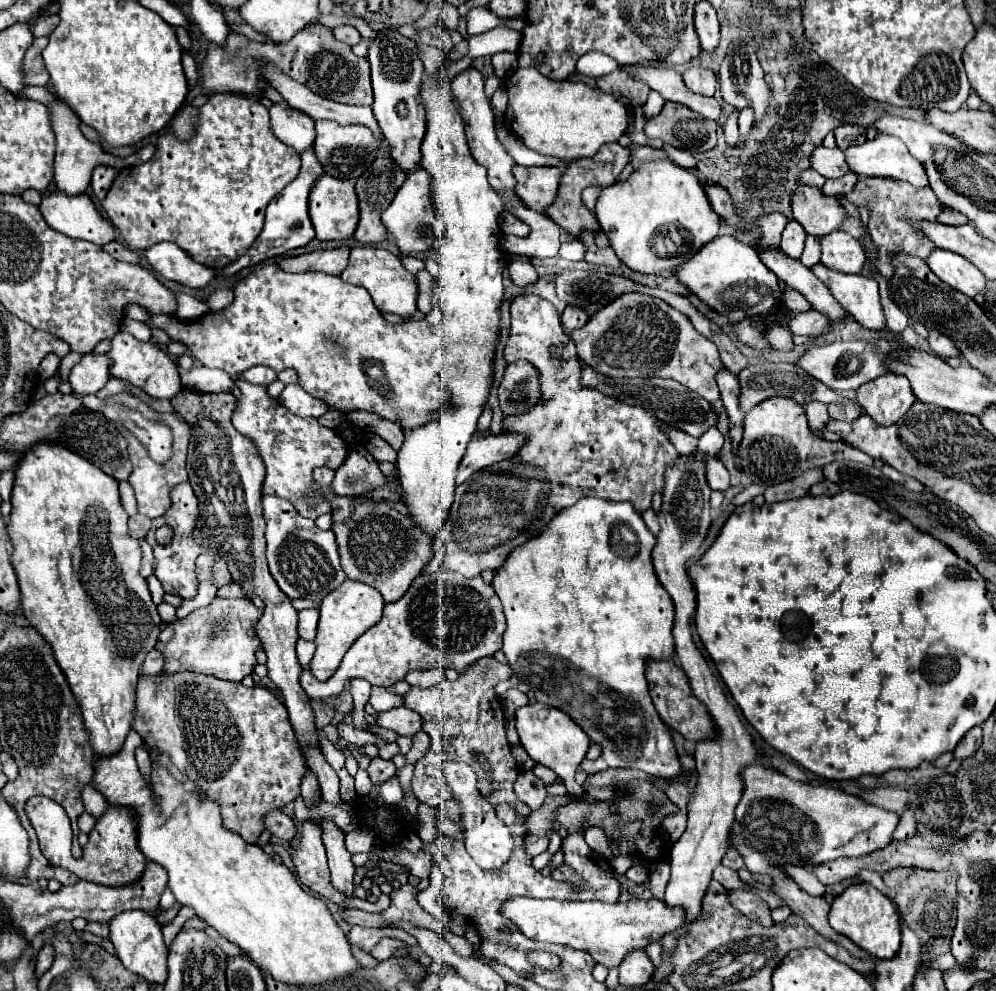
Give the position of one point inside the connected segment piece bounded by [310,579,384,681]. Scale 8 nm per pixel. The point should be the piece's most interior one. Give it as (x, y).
(345, 613)

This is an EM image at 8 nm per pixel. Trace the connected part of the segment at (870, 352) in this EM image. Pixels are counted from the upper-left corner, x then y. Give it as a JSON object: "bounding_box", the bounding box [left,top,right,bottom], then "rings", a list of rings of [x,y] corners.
{"bounding_box":[796,341,910,391],"rings":[[[848,341],[848,343],[830,343],[830,345],[812,345],[810,349],[806,349],[800,359],[796,361],[798,367],[802,367],[810,377],[822,381],[826,387],[830,389],[836,389],[836,391],[856,391],[860,385],[888,373],[884,367],[882,367],[882,359],[898,349],[898,347],[910,347],[906,343],[888,343],[888,341]]]}

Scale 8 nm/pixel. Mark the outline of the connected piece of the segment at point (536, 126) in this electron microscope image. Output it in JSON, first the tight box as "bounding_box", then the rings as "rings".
{"bounding_box":[506,66,630,161],"rings":[[[536,66],[518,67],[506,79],[506,89],[510,97],[506,109],[510,129],[528,149],[540,155],[558,157],[562,161],[594,157],[602,145],[614,143],[626,133],[630,119],[626,105],[582,81],[552,81],[546,79]]]}

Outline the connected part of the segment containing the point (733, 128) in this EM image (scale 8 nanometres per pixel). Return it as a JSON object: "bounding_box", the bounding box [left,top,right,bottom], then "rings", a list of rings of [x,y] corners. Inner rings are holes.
{"bounding_box":[724,111,738,147],"rings":[[[732,111],[732,115],[728,117],[728,121],[724,125],[724,135],[726,135],[728,147],[734,147],[736,141],[738,141],[738,125],[736,125],[736,119],[738,119],[738,111]]]}

